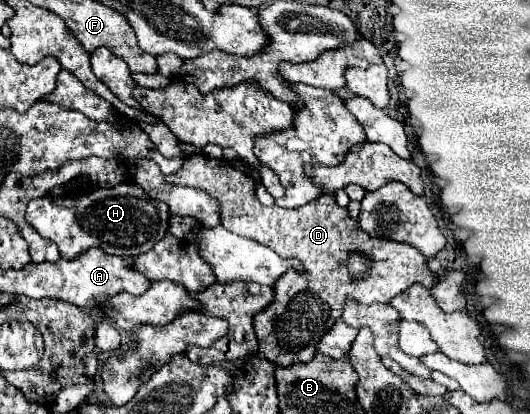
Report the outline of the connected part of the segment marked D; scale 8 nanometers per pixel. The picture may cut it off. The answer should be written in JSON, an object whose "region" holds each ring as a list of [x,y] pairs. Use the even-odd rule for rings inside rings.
{"region":[[[204,153],[184,157],[182,169],[168,175],[166,181],[206,191],[220,203],[220,219],[228,231],[254,239],[280,257],[294,257],[304,263],[302,275],[290,269],[274,283],[272,303],[254,315],[260,355],[280,367],[310,361],[318,349],[318,341],[342,315],[342,307],[348,299],[364,305],[390,303],[392,297],[406,291],[412,283],[422,283],[424,287],[434,283],[432,271],[426,267],[428,259],[422,257],[418,249],[406,243],[370,237],[358,227],[358,221],[348,217],[346,209],[336,205],[334,195],[320,195],[296,209],[264,207],[256,197],[254,181],[250,181],[244,171],[236,169],[226,159],[214,159]],[[352,253],[364,253],[370,261],[362,277],[352,277],[348,271]]]}

